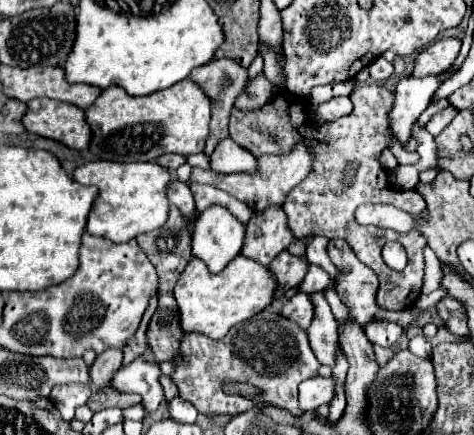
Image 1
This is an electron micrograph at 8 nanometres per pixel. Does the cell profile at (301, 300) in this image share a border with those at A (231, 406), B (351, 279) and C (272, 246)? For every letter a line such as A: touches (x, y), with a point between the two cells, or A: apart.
A: touches (292, 322)
B: apart
C: apart

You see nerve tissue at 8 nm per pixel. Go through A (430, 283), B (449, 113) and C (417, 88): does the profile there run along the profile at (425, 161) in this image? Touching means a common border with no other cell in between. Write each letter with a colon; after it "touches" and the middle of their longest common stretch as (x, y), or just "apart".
A: apart
B: touches (428, 132)
C: touches (411, 127)

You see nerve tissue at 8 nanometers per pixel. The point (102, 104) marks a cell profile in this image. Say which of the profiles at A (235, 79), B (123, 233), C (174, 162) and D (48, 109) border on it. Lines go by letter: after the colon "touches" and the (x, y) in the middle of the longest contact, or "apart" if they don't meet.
A: touches (210, 110)
B: touches (123, 162)
C: touches (171, 153)
D: touches (89, 128)

